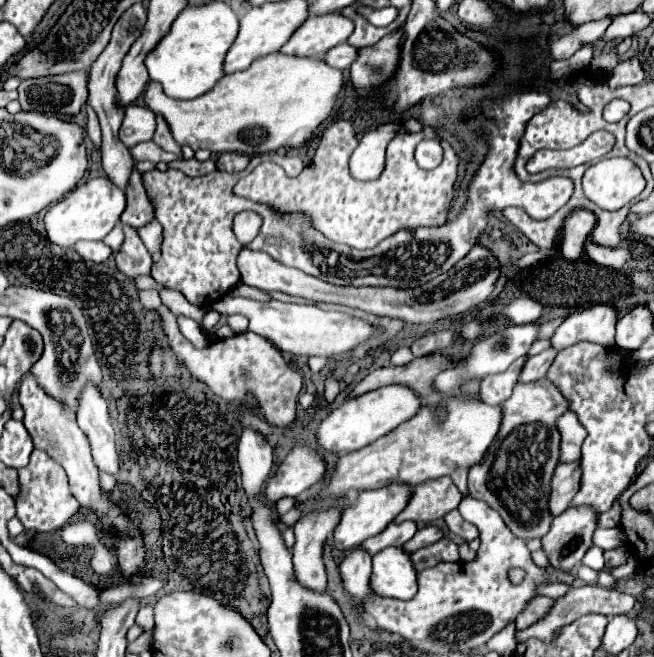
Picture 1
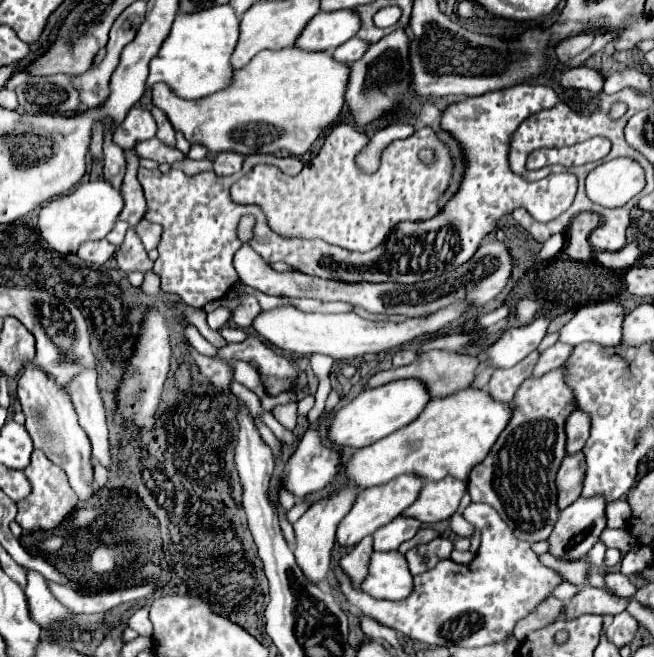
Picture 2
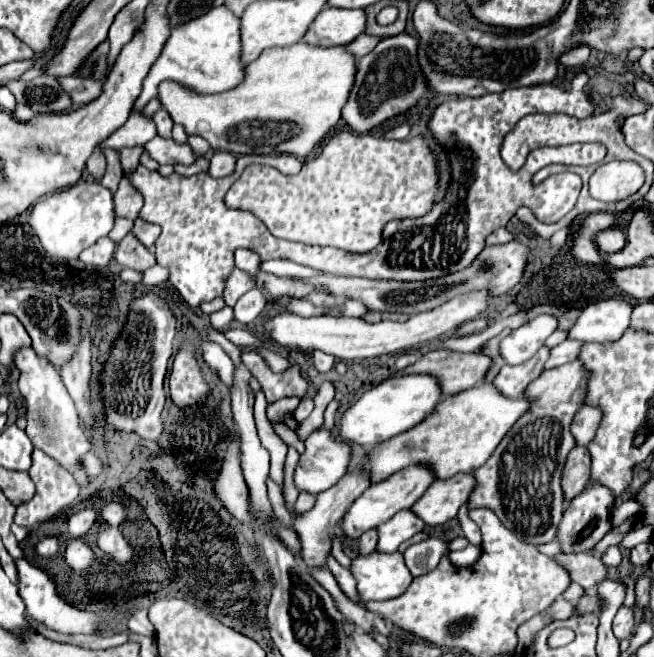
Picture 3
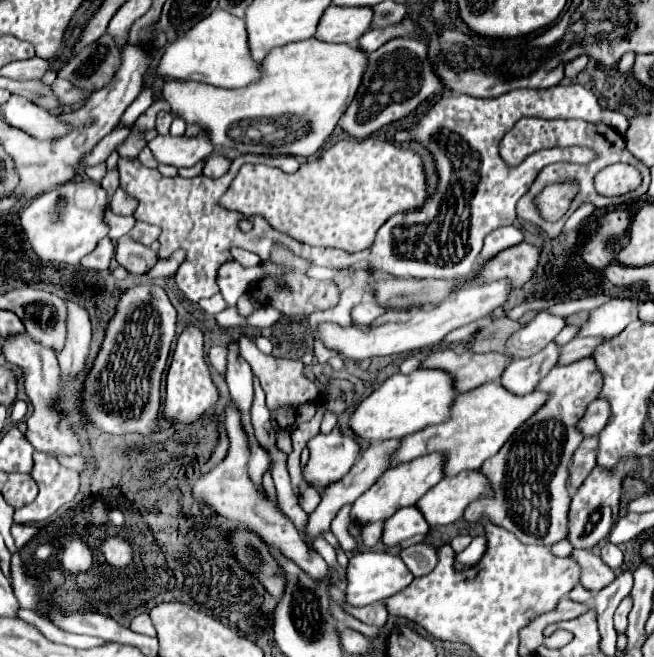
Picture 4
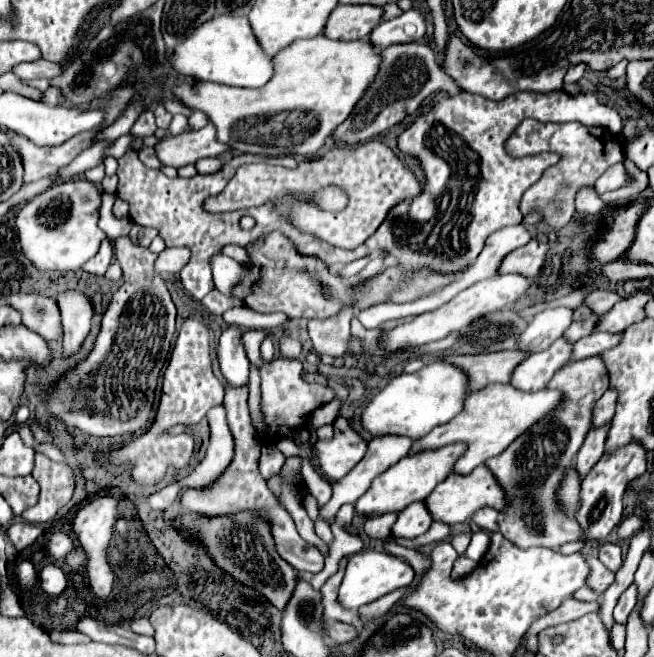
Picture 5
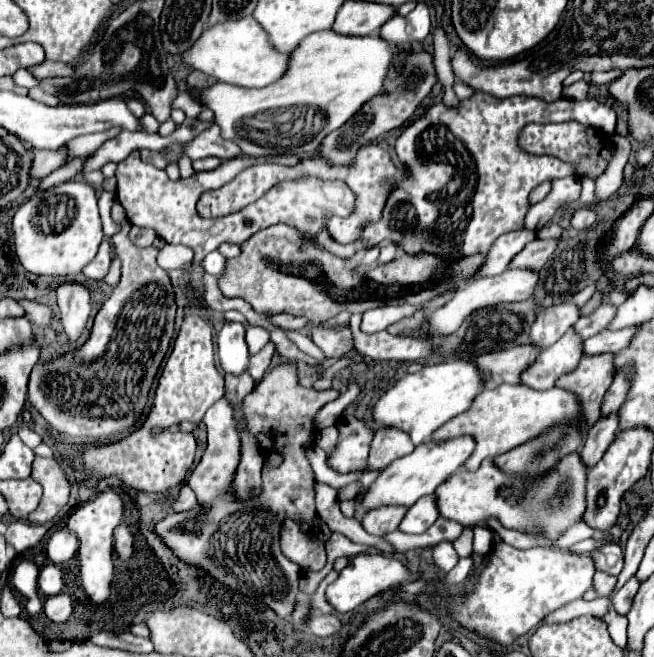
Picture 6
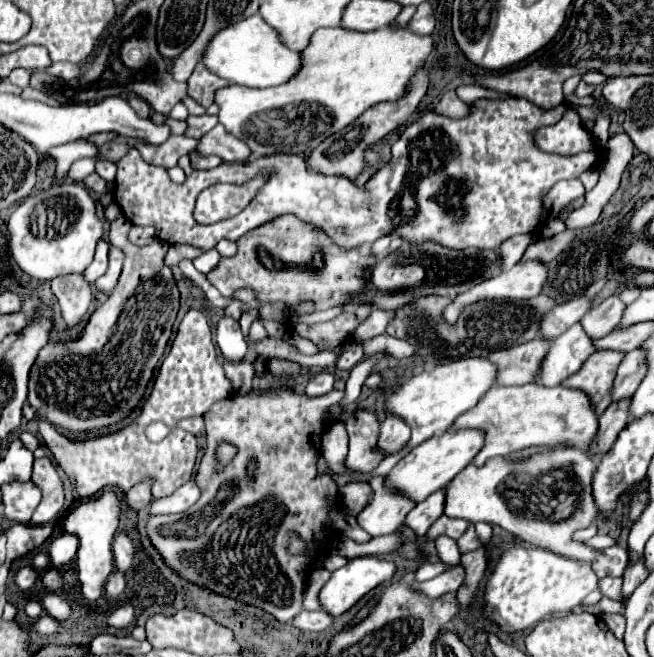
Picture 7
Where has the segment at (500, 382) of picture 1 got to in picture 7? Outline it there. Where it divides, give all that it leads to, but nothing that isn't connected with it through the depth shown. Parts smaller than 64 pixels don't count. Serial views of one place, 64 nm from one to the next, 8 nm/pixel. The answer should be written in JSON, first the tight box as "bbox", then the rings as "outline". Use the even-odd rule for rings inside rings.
{"bbox":[536,324,596,386],"outline":[[[574,324],[572,328],[568,328],[568,332],[552,342],[536,382],[542,386],[558,386],[568,376],[576,374],[582,368],[584,360],[588,360],[588,356],[596,352],[592,340],[594,338],[584,332],[582,324]]]}

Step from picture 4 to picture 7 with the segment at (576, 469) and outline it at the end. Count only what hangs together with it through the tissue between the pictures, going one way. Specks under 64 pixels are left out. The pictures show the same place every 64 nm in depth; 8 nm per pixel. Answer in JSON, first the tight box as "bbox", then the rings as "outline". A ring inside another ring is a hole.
{"bbox":[592,398,632,456],"outline":[[[632,398],[628,400],[618,400],[616,404],[610,404],[606,408],[606,412],[600,416],[600,432],[598,432],[598,440],[592,446],[592,454],[594,456],[602,456],[606,454],[612,444],[616,442],[618,432],[622,432],[624,426],[628,426],[630,416],[628,416],[628,404],[632,404]]]}

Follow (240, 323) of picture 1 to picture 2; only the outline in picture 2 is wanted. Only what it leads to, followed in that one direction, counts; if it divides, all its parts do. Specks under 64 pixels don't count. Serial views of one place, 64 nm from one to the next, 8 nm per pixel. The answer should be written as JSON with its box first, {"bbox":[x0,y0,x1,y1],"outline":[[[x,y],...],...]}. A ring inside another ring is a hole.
{"bbox":[232,296,260,328],"outline":[[[246,296],[246,298],[242,298],[242,302],[240,302],[240,306],[234,310],[234,314],[232,314],[232,322],[236,324],[236,326],[240,326],[240,328],[248,328],[252,322],[254,322],[254,318],[260,314],[260,304],[258,304],[258,300],[256,300],[256,296]]]}

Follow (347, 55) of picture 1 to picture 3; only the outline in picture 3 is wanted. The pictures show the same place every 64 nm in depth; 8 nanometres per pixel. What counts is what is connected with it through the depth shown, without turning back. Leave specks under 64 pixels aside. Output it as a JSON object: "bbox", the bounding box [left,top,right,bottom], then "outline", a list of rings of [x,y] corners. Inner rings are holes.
{"bbox":[348,32,380,58],"outline":[[[366,32],[360,34],[352,44],[348,44],[348,52],[352,52],[356,58],[366,56],[368,52],[372,52],[372,48],[376,48],[376,44],[380,42],[380,36],[368,36]]]}

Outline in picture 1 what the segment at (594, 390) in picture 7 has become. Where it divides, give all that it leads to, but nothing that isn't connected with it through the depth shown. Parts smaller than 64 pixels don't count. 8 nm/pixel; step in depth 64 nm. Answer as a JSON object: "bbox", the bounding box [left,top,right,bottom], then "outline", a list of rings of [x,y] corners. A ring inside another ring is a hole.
{"bbox":[468,378,568,538],"outline":[[[542,378],[538,382],[516,384],[512,398],[502,404],[502,410],[504,420],[500,432],[484,454],[484,460],[470,468],[468,490],[474,498],[490,504],[518,538],[544,538],[554,518],[548,512],[550,480],[560,462],[556,420],[568,410],[568,400],[560,396],[552,380]]]}

